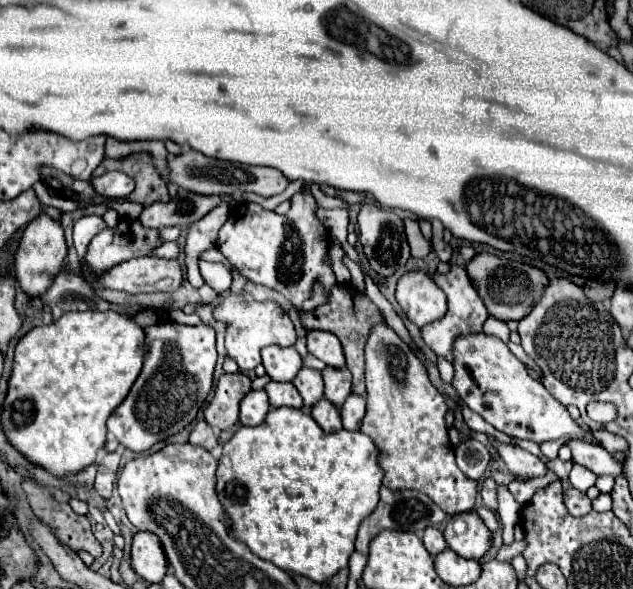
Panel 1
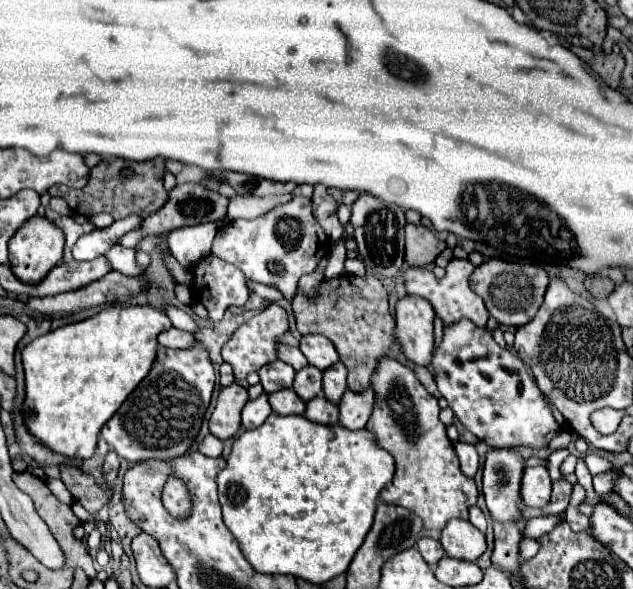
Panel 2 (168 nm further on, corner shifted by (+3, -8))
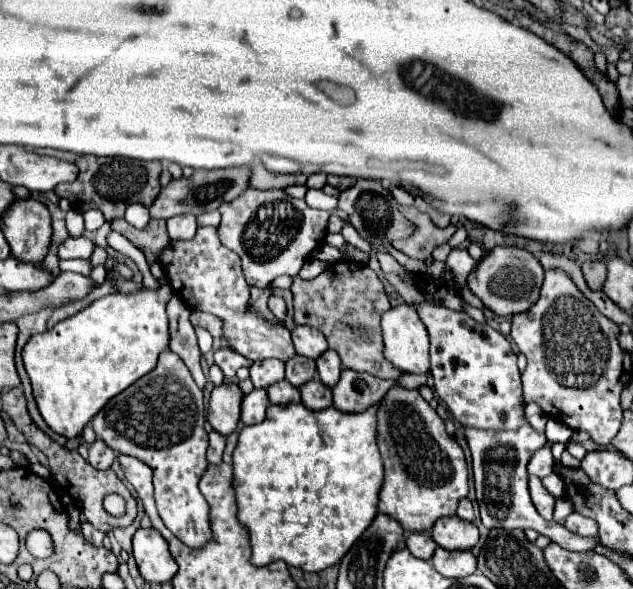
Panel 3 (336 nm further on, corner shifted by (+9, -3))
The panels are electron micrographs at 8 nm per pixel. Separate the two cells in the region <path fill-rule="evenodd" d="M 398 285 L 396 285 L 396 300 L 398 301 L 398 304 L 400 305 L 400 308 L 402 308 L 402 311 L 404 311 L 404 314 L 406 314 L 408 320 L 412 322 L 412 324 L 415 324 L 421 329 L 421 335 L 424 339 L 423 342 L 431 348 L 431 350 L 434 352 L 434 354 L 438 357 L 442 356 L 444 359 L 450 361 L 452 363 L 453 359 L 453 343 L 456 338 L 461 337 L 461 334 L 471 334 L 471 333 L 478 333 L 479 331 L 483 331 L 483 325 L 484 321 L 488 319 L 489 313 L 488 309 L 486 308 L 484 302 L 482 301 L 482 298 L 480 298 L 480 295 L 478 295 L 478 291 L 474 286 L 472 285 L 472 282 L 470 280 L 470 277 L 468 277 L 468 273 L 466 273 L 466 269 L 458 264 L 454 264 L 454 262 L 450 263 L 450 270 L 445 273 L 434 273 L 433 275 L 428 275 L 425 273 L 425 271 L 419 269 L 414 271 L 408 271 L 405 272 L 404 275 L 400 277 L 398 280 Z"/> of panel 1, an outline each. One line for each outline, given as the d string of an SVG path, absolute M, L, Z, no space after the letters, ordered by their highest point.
M451 262L448 272L436 272L431 275L431 278L447 296L447 311L442 318L423 326L421 335L424 339L423 342L431 348L437 357L442 356L452 363L454 340L461 337L461 334L483 331L484 321L488 319L489 313L464 267L462 268L462 266Z
M425 271L405 272L397 284L395 297L400 308L420 329L446 314L447 296Z

